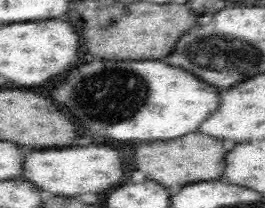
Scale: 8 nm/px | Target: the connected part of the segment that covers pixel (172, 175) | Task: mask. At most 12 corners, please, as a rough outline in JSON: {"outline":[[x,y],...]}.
{"outline":[[187,133],[134,149],[164,189],[220,179],[220,141]]}

